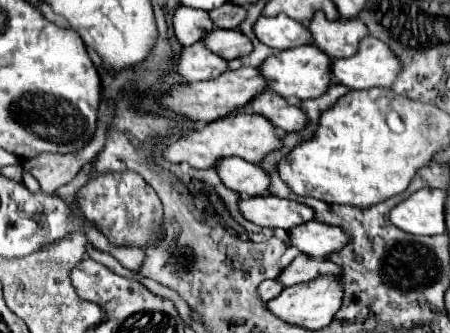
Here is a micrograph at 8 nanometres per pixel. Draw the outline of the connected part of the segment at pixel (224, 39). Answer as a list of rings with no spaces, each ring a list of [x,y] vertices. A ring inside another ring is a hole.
[[[213,29],[201,41],[205,47],[209,47],[209,51],[227,61],[243,57],[253,49],[251,41],[237,29]]]

